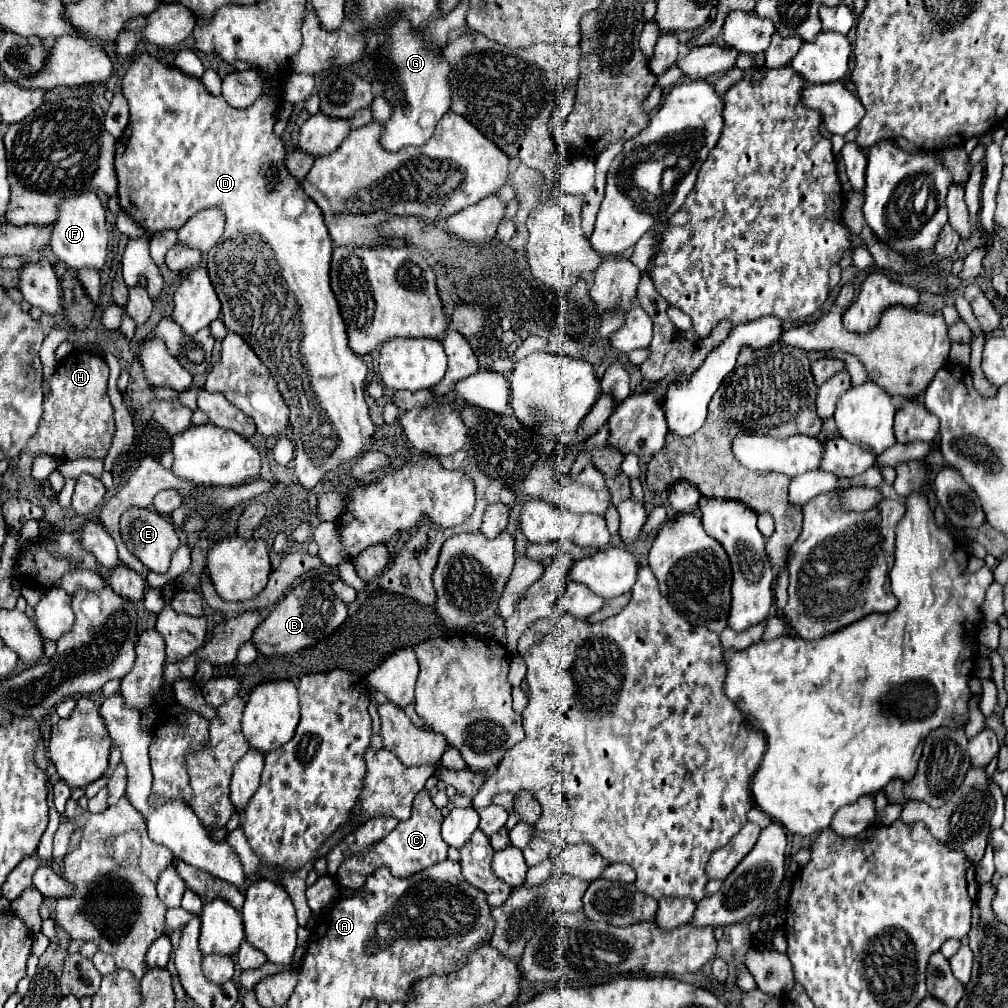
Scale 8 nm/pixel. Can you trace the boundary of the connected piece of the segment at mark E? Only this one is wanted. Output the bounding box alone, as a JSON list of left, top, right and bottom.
[120,506,180,574]

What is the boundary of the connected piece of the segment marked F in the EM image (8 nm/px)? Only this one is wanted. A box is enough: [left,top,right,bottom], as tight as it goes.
[52,192,108,270]

